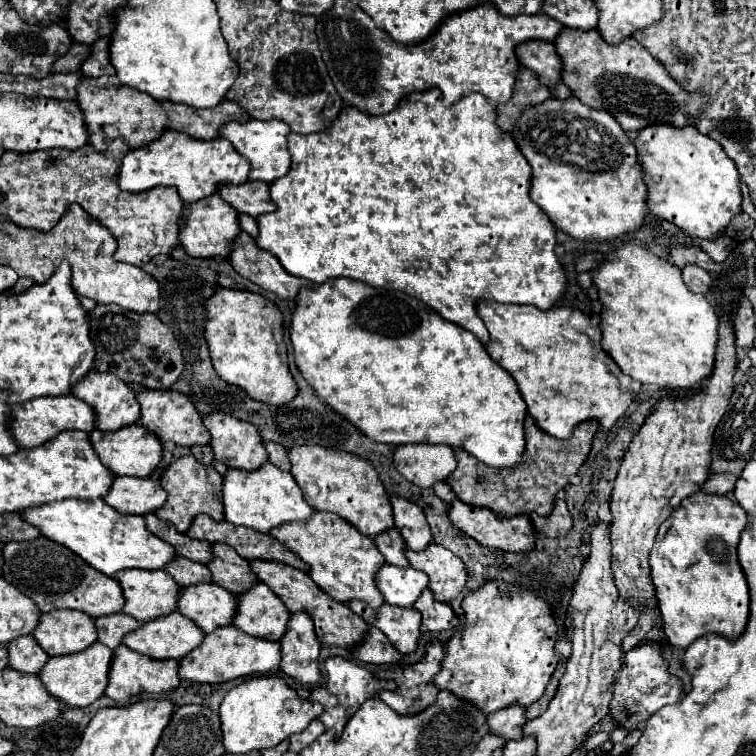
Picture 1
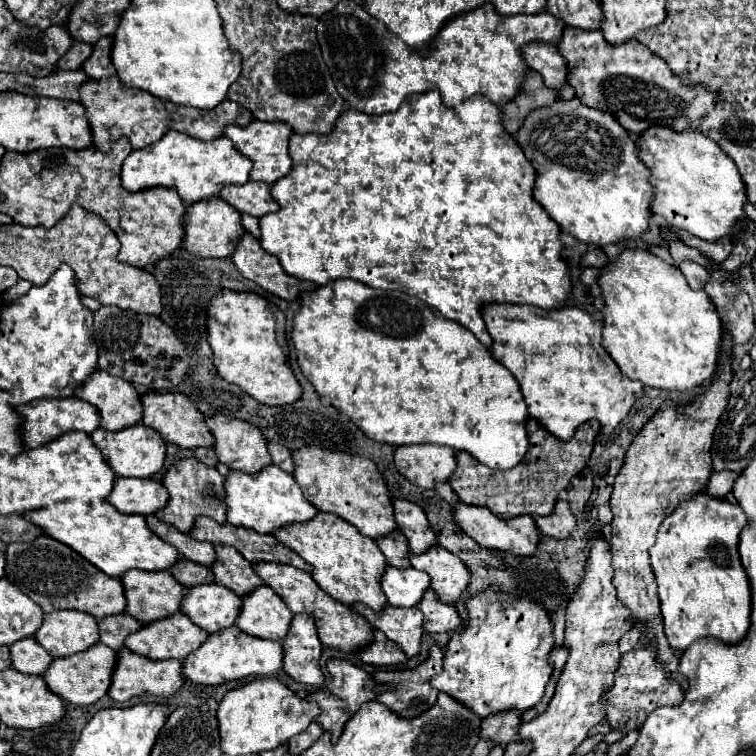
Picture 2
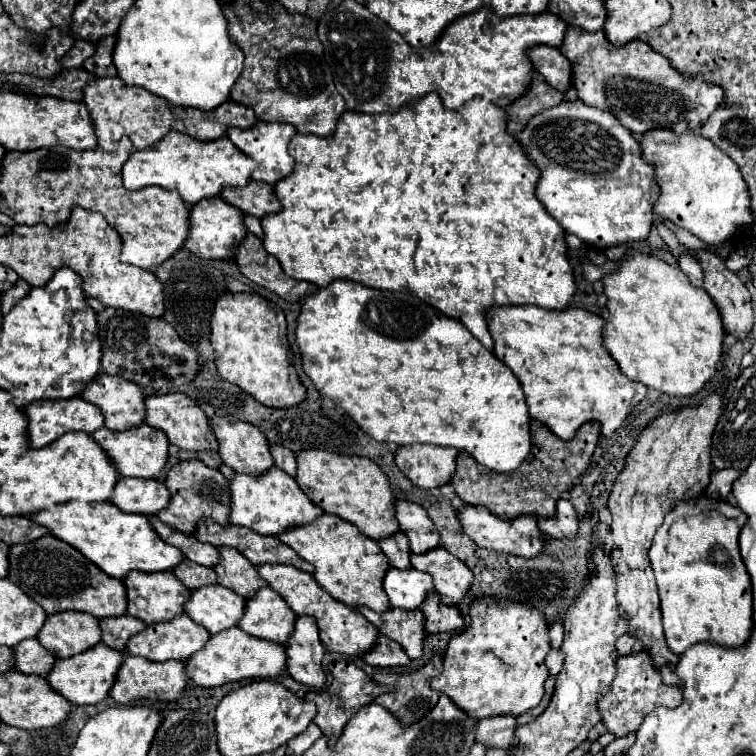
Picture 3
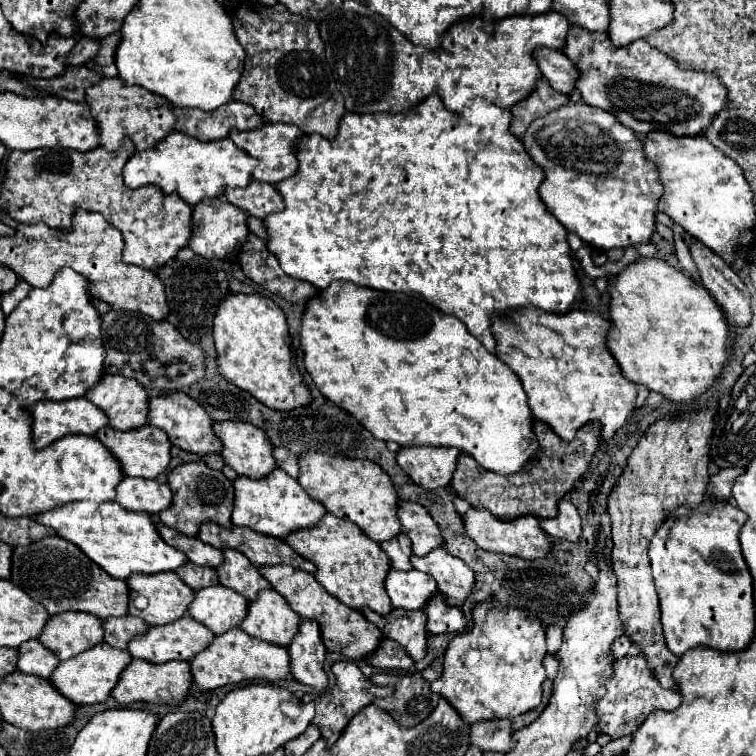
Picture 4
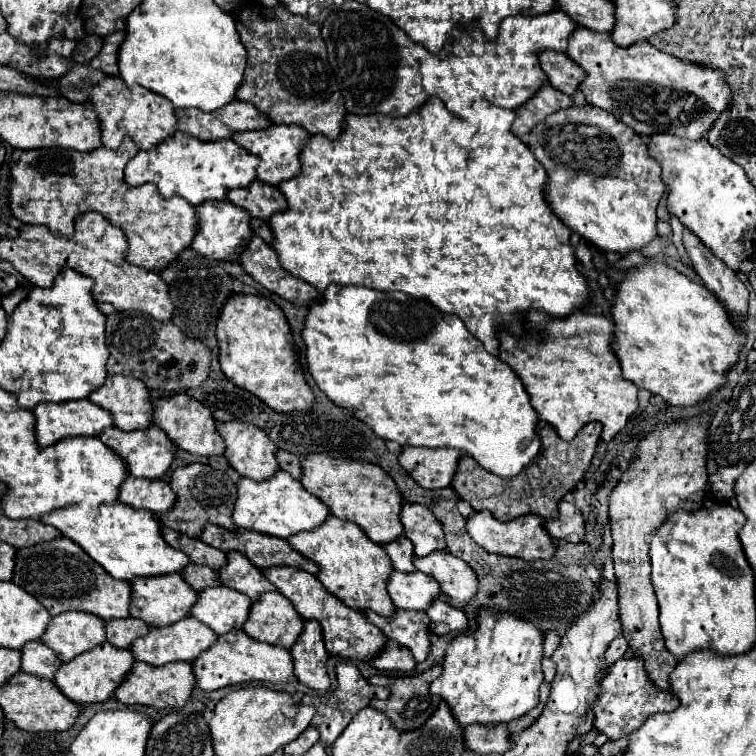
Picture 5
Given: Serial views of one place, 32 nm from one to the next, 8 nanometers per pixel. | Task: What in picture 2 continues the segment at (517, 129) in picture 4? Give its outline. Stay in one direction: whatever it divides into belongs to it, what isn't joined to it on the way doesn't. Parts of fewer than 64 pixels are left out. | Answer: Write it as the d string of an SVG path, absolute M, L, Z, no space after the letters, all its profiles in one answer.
M530 70L526 76L526 84L522 84L522 92L512 102L502 106L504 128L510 134L516 134L522 128L522 124L530 112L534 112L542 106L554 104L556 100L560 100L560 94L552 88L546 88L542 76L534 70Z

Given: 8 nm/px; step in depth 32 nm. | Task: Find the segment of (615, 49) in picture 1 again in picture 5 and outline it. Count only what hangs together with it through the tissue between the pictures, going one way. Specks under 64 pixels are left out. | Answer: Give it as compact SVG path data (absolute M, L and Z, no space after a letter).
M578 26L576 32L572 32L570 36L568 56L574 62L578 62L588 74L580 86L580 90L586 94L586 100L594 106L604 108L606 112L612 112L618 120L634 128L640 136L674 134L684 140L702 140L708 136L710 128L714 126L718 116L724 112L724 108L728 108L732 102L732 90L722 70L704 68L700 64L680 60L676 56L660 52L646 40L640 44L632 44L628 48L620 48L612 42L610 34L592 32L584 26Z

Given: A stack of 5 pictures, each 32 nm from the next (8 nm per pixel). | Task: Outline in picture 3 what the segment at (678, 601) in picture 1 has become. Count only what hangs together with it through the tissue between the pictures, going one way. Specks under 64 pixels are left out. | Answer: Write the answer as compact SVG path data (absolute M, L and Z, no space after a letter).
M702 498L696 504L678 504L658 528L648 554L658 584L666 642L674 654L684 654L696 642L740 648L750 640L752 584L738 548L738 532L744 524L746 516L738 506Z

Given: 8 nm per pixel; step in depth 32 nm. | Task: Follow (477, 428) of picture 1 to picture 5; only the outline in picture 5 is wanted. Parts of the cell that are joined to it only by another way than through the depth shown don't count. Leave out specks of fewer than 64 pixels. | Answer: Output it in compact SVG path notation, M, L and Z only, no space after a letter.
M336 284L328 286L324 292L324 302L322 304L314 304L308 312L304 330L304 344L306 344L306 360L310 366L310 374L314 378L314 382L318 384L318 388L334 402L340 404L342 408L350 408L354 410L354 416L362 422L366 422L380 438L384 440L394 440L400 446L426 446L426 448L456 448L462 454L472 456L484 470L500 476L500 478L512 478L518 476L524 468L532 466L532 460L540 454L542 444L536 432L536 424L538 424L538 412L532 408L530 404L530 396L524 388L524 384L520 382L518 374L500 358L488 354L484 350L484 346L480 344L480 340L476 340L468 328L464 326L464 322L456 316L456 314L444 314L440 312L436 306L432 306L426 300L420 298L412 298L404 292L378 292L378 290L370 290L370 288L362 288L362 286L348 286L348 288L336 288Z

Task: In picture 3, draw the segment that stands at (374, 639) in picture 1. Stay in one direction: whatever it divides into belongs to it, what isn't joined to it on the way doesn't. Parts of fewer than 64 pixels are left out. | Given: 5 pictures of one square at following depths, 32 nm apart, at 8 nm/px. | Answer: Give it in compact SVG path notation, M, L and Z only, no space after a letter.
M384 634L378 636L376 648L372 648L372 652L364 654L362 658L366 664L378 668L398 668L410 664L410 658L406 656L404 648L400 648L400 644L396 644L394 640L388 640Z

